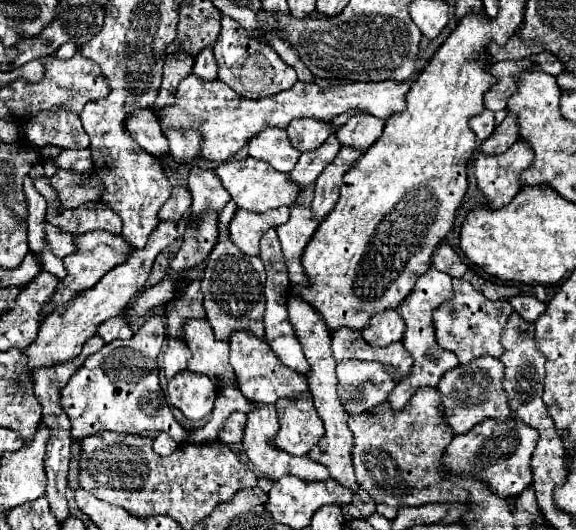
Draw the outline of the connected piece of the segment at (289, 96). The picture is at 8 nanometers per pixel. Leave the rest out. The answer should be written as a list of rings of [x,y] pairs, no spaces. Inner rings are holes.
[[[189,74],[177,88],[177,102],[159,110],[159,120],[163,130],[167,128],[195,128],[203,134],[205,144],[201,148],[201,156],[207,160],[227,162],[239,150],[243,150],[249,140],[265,128],[287,128],[295,118],[317,118],[317,120],[331,120],[349,108],[361,108],[367,114],[377,118],[387,118],[395,112],[405,110],[405,92],[409,90],[411,80],[397,84],[393,80],[387,82],[345,82],[345,84],[331,84],[321,88],[319,84],[297,82],[291,90],[283,94],[273,94],[271,98],[249,100],[227,84],[213,80],[203,82],[195,74]]]

